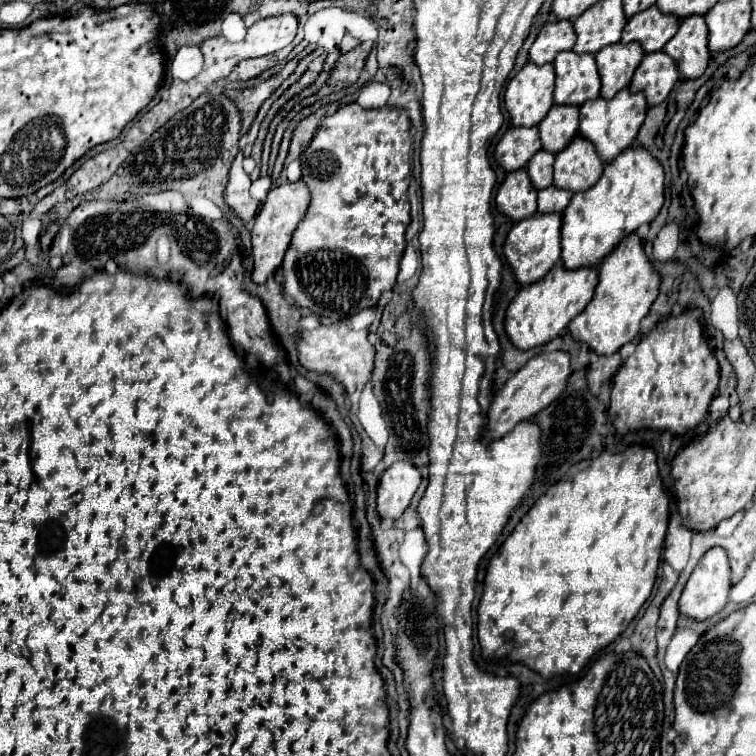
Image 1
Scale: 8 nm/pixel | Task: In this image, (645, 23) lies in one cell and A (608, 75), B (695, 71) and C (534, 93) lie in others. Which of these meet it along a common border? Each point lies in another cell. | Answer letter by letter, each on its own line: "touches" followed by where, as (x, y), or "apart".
A: touches (637, 42)
B: touches (672, 36)
C: apart

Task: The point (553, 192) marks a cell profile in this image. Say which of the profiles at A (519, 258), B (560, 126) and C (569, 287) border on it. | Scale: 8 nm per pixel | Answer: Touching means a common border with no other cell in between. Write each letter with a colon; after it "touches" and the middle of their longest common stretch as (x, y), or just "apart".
A: touches (549, 212)
B: apart
C: apart

